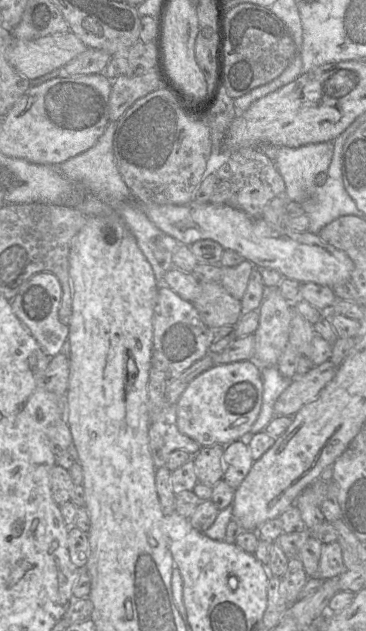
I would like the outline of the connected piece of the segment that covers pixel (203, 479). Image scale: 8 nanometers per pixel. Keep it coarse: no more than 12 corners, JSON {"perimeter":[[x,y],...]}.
{"perimeter":[[224,445],[201,447],[193,456],[198,482],[223,480]]}

